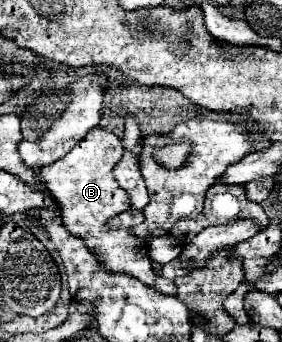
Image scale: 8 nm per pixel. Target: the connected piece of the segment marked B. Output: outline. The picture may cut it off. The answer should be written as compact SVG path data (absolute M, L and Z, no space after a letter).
M95 127L81 139L67 155L57 159L51 165L41 167L41 179L47 183L49 193L57 199L61 205L61 219L63 225L77 237L85 239L85 247L99 255L99 259L105 263L109 271L117 273L129 273L137 277L139 281L153 285L159 293L175 295L177 287L173 281L163 279L155 275L151 267L151 259L147 255L147 245L133 237L129 229L107 229L105 221L117 213L129 211L129 195L117 187L117 179L113 179L113 167L119 163L123 155L123 143L121 139L107 131Z

